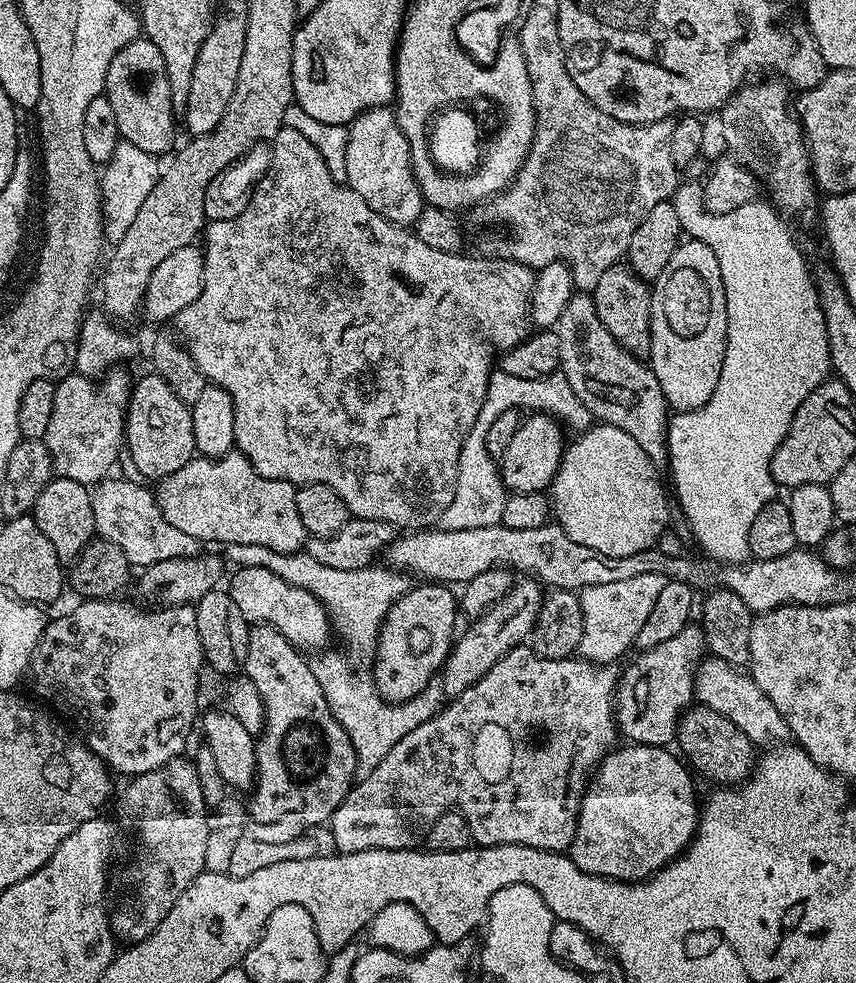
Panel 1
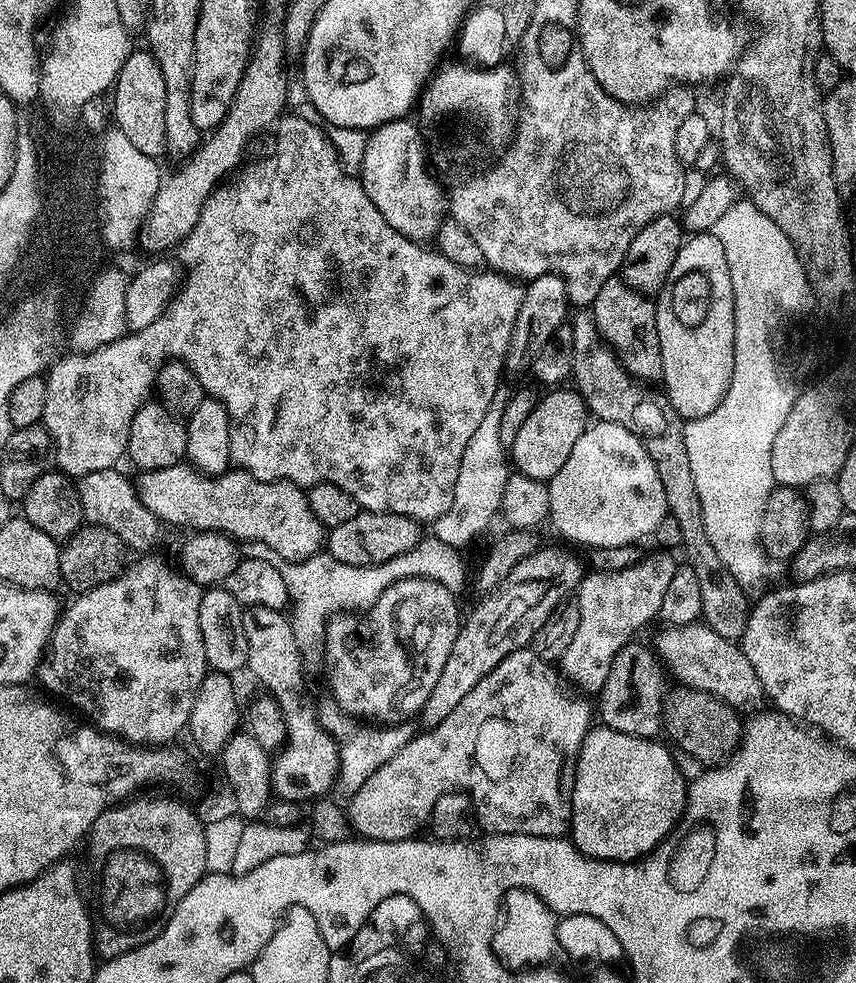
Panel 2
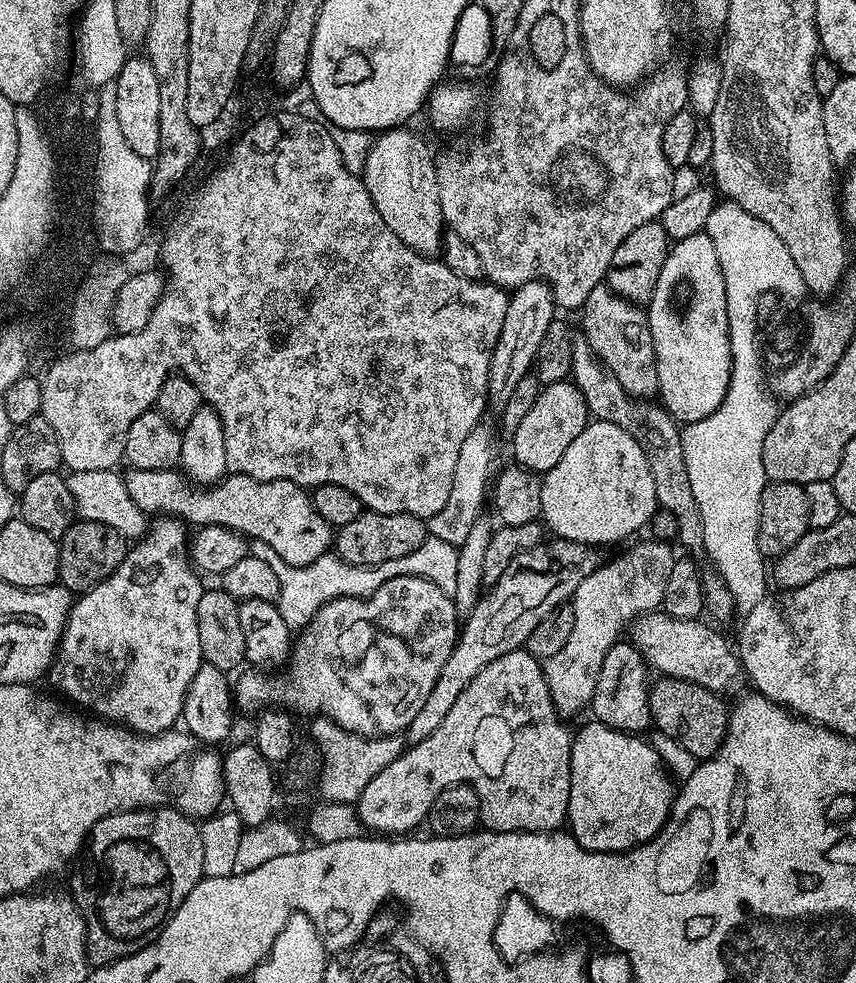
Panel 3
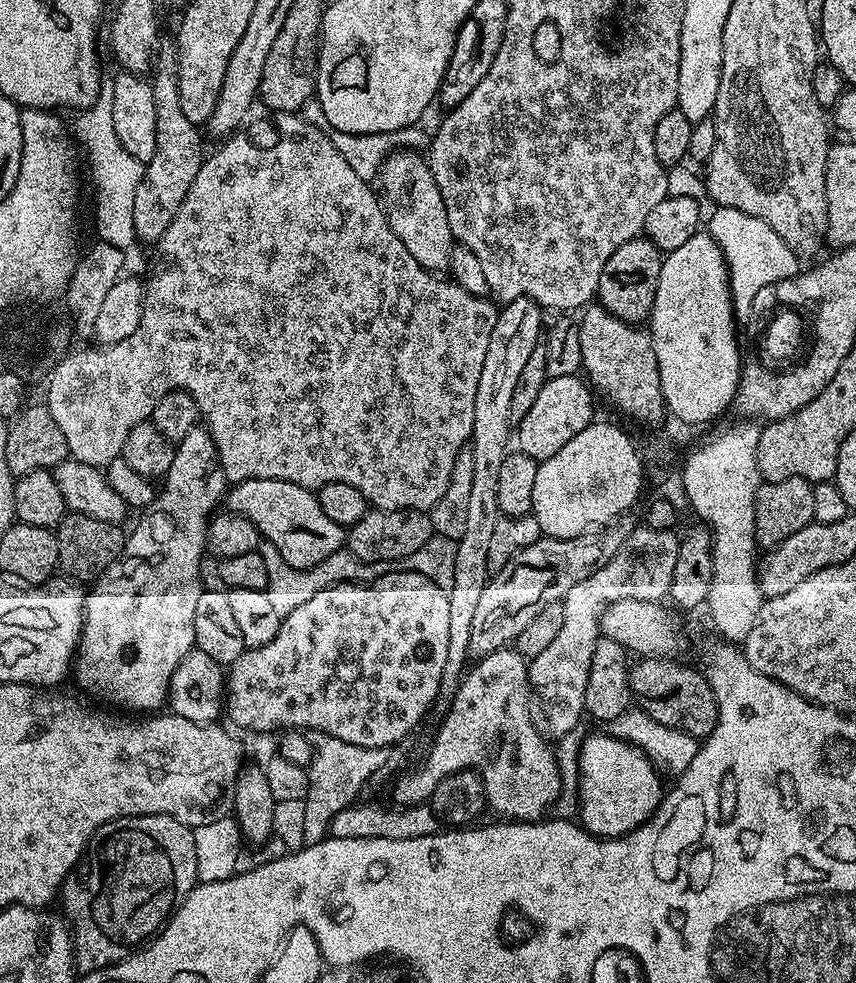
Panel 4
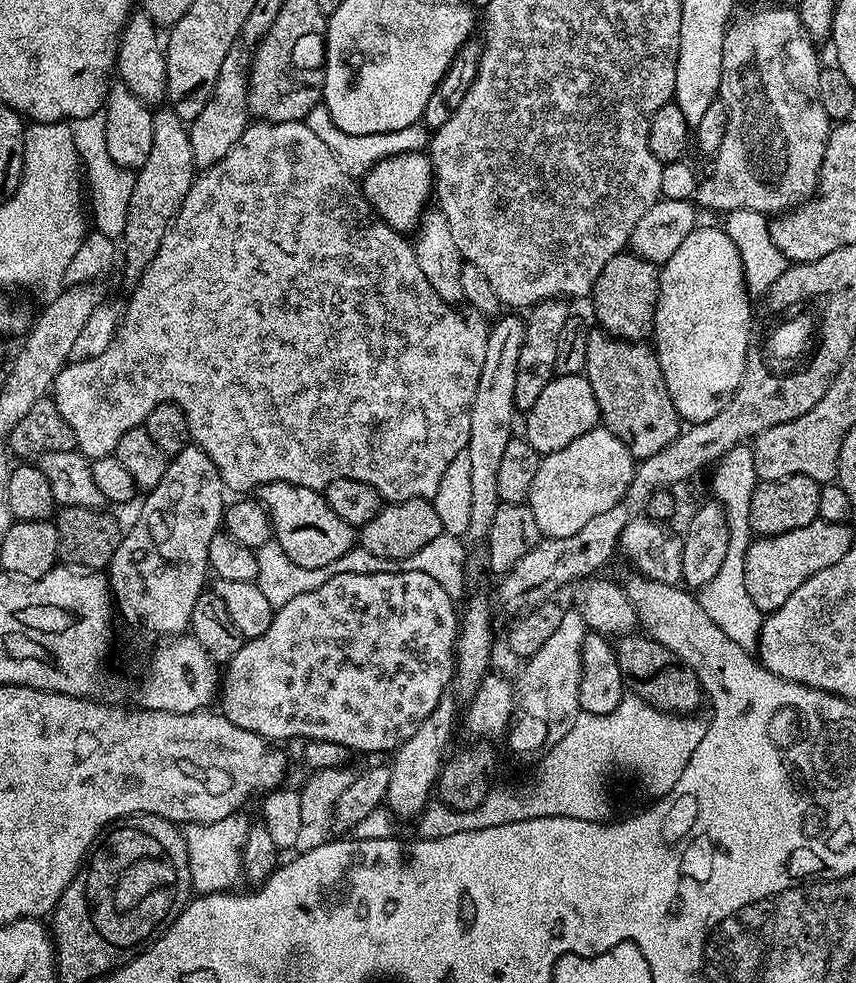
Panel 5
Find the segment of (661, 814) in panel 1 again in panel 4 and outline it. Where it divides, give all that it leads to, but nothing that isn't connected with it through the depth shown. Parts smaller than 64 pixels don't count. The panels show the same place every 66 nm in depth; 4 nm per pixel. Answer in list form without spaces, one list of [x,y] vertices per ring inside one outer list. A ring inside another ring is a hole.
[[[604,732],[586,737],[578,748],[578,823],[590,834],[611,838],[645,824],[658,810],[666,788],[660,785],[661,773],[641,748]]]

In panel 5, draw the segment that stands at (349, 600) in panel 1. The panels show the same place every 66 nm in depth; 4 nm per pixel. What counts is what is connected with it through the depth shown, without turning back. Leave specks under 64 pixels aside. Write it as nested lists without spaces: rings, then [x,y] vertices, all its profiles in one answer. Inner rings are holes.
[[[446,532],[438,538],[434,538],[434,542],[422,546],[422,550],[418,550],[418,554],[410,554],[410,558],[405,560],[378,558],[374,554],[370,554],[370,550],[354,546],[349,552],[342,554],[342,558],[338,558],[338,562],[330,562],[330,566],[307,568],[306,566],[294,566],[294,562],[290,562],[290,558],[286,558],[282,546],[278,546],[274,542],[263,544],[261,548],[255,549],[255,553],[258,558],[258,574],[254,582],[260,587],[266,602],[270,602],[270,606],[274,610],[286,606],[286,602],[290,602],[290,598],[298,598],[298,594],[318,590],[318,586],[322,586],[322,582],[330,582],[330,578],[334,578],[338,574],[350,574],[351,572],[354,574],[370,574],[371,572],[430,574],[430,578],[434,578],[434,582],[438,582],[438,586],[442,586],[442,590],[446,590],[446,594],[460,598],[464,592],[466,565],[470,555],[469,549],[461,537],[452,536]]]

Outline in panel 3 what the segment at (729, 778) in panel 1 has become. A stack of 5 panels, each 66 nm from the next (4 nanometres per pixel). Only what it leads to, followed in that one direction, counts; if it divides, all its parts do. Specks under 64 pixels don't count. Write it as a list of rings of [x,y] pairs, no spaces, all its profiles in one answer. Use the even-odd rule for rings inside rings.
[[[660,678],[651,685],[648,693],[648,705],[652,711],[650,720],[657,724],[663,735],[674,738],[697,761],[709,760],[724,744],[728,737],[729,705],[723,704],[721,697],[715,692],[706,690],[694,682]]]

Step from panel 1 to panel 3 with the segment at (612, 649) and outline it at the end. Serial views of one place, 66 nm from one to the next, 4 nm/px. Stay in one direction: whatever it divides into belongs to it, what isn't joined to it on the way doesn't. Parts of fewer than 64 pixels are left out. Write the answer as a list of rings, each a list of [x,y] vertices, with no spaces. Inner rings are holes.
[[[646,538],[641,544],[636,544],[628,553],[620,556],[617,560],[612,561],[610,564],[607,562],[601,563],[598,568],[596,568],[589,577],[578,586],[577,590],[571,596],[570,603],[572,609],[574,610],[574,630],[570,630],[570,638],[566,638],[566,642],[562,646],[562,650],[558,650],[558,654],[554,654],[548,660],[543,661],[542,667],[544,670],[544,681],[548,683],[548,689],[552,695],[552,701],[556,707],[557,712],[560,713],[561,717],[569,718],[575,712],[580,712],[589,707],[592,702],[592,695],[594,694],[594,686],[598,686],[598,676],[602,674],[602,662],[606,662],[606,654],[612,646],[618,642],[618,637],[620,631],[627,629],[631,625],[632,621],[638,616],[643,616],[645,612],[657,611],[664,603],[664,595],[666,594],[666,582],[670,578],[670,570],[674,570],[674,562],[678,559],[677,553],[672,553],[673,545],[671,543],[664,543],[660,540],[653,538]]]

